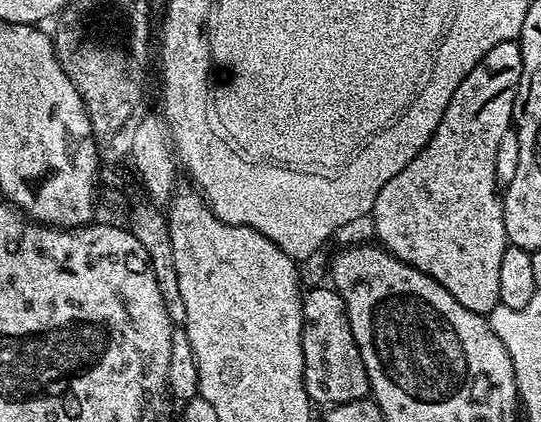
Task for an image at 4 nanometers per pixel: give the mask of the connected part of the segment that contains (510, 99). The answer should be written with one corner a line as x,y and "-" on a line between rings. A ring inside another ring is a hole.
518,42
494,45
489,53
468,76
457,85
453,101
441,117
441,125
429,137
425,149
385,184
377,193
377,201
369,216
375,222
375,235
383,250
396,255
401,261
413,265
421,273
433,277
465,309
478,315
490,316
494,307
500,306
499,286
501,257
509,245
503,220
503,200
497,181
497,145
501,137
512,130
515,113
515,94
521,81
521,49

